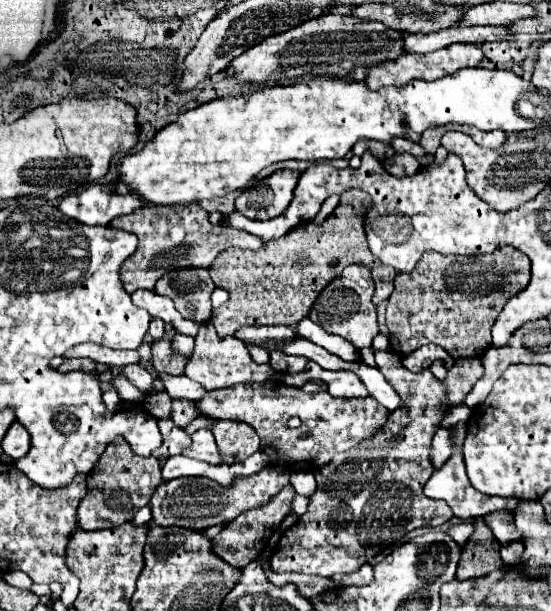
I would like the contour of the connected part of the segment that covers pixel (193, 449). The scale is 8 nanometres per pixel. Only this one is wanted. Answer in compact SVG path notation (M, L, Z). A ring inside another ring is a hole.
M203 428L203 430L197 430L195 434L191 434L193 438L193 444L189 448L183 450L183 456L189 456L189 458L197 458L197 460L203 460L207 464L225 464L221 460L221 452L217 448L217 442L213 438L213 434Z

